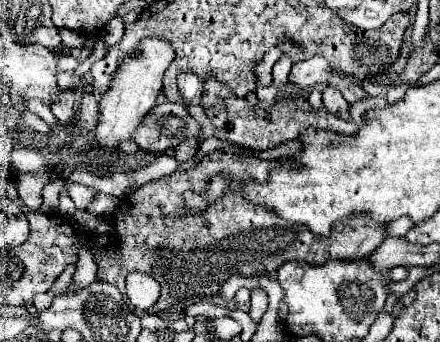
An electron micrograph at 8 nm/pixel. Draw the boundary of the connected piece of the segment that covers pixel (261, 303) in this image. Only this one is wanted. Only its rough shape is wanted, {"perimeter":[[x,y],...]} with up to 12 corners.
{"perimeter":[[264,289],[250,291],[250,317],[260,321],[268,307]]}

